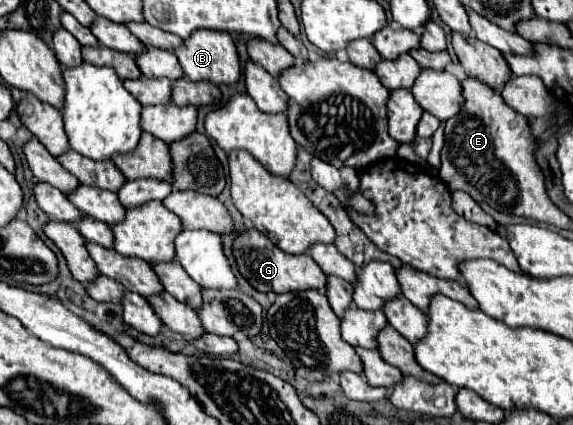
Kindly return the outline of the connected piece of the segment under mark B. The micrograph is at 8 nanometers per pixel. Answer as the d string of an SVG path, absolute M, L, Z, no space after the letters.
M195 31L195 35L189 35L183 41L183 47L177 47L173 51L179 59L179 65L191 81L211 81L215 85L231 85L239 79L241 67L239 67L239 57L235 43L231 35L225 31Z

